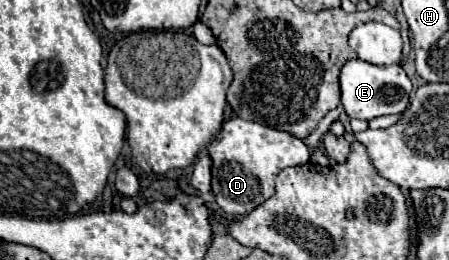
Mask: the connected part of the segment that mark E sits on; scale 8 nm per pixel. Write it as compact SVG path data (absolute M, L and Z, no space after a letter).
M349 60L341 68L341 104L351 118L371 120L385 114L401 114L409 104L411 80L401 66L375 66L363 60Z

